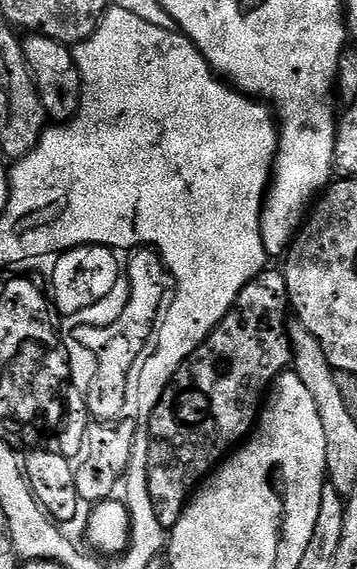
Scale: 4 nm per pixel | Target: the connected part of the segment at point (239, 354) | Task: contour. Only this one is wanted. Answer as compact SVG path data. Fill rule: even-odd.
M266 268L257 278L250 280L230 308L230 312L214 328L207 342L189 356L178 368L157 407L149 416L149 468L148 491L154 500L158 524L170 532L178 524L184 507L200 483L216 469L218 463L235 447L251 435L266 398L266 391L276 377L292 365L292 339L290 337L290 301L288 285L279 269Z

